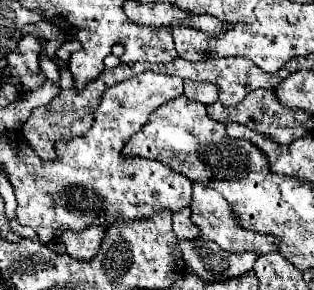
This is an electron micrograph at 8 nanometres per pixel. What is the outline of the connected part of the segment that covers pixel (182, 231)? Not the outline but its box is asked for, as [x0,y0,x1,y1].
[173,207,201,241]

